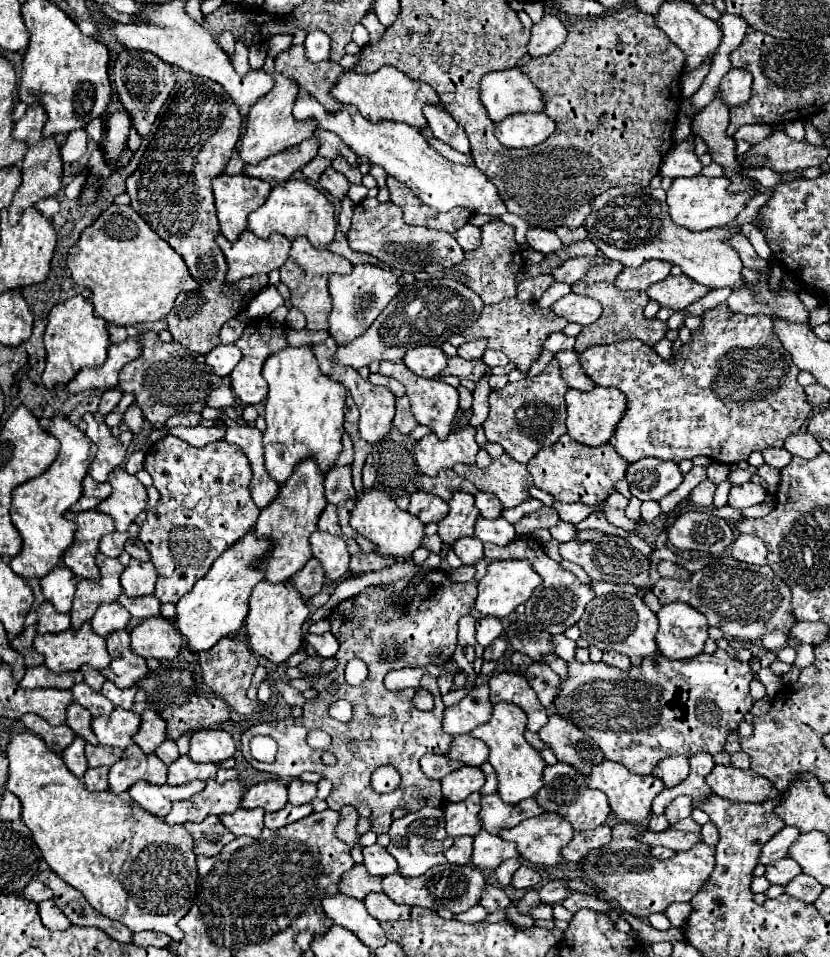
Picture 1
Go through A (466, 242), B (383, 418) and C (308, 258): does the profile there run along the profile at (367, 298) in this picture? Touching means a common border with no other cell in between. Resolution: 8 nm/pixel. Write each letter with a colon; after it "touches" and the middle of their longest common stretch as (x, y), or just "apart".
A: apart
B: touches (334, 341)
C: touches (329, 292)

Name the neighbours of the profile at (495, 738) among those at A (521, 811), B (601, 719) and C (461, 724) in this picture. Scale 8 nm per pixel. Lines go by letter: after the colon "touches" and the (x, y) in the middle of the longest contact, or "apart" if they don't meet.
A: touches (512, 803)
B: apart
C: touches (485, 722)

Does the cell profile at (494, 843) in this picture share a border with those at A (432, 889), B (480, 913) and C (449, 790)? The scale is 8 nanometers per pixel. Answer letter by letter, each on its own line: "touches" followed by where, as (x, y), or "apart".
A: touches (476, 867)
B: apart
C: apart

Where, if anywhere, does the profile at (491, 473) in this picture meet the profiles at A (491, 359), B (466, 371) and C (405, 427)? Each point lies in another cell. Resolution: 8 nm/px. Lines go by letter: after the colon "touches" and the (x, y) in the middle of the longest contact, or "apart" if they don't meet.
A: apart
B: apart
C: apart

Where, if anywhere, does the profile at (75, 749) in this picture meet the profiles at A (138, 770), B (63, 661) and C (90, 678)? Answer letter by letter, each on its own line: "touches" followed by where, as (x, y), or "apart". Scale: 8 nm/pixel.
A: apart
B: apart
C: apart

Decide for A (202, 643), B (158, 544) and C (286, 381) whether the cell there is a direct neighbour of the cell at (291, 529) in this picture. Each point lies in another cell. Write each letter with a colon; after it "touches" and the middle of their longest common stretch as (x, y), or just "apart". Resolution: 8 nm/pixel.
A: touches (263, 537)
B: touches (257, 518)
C: touches (300, 461)

